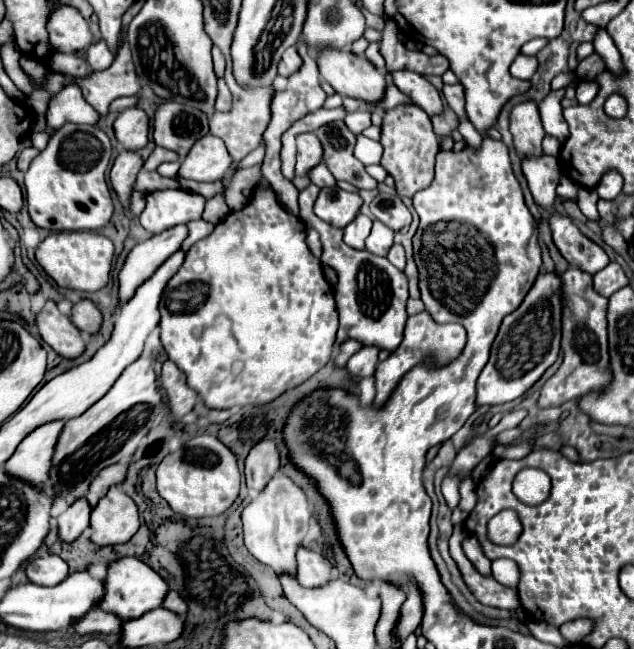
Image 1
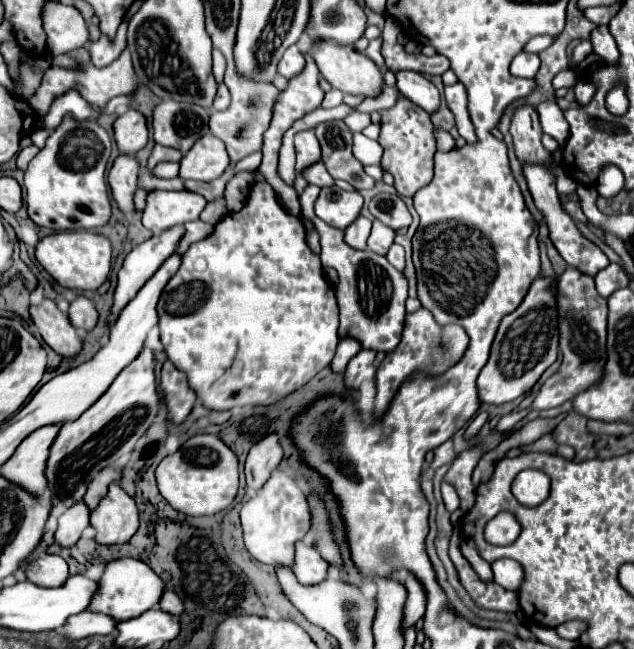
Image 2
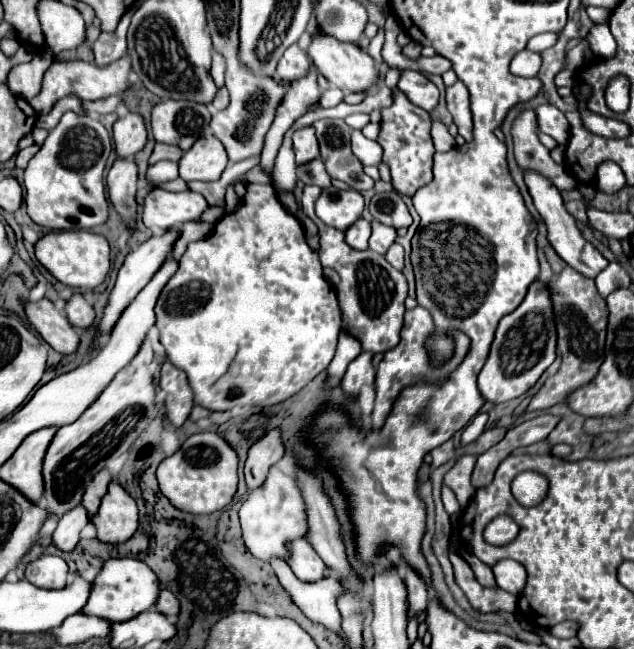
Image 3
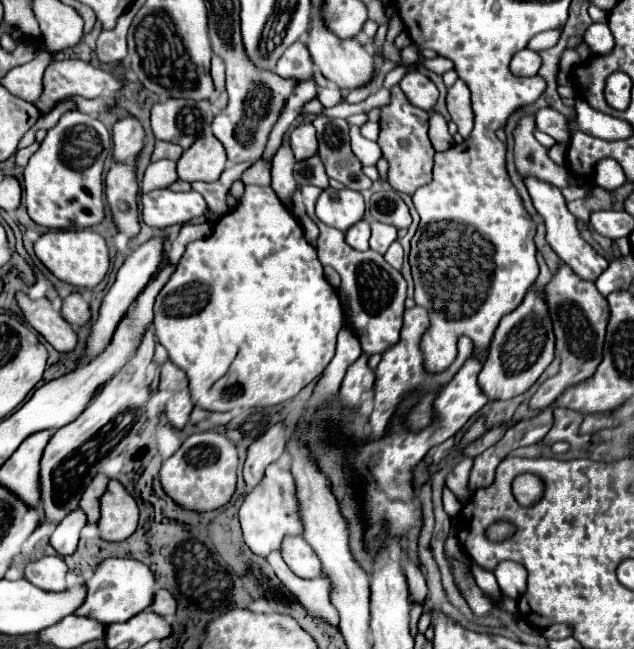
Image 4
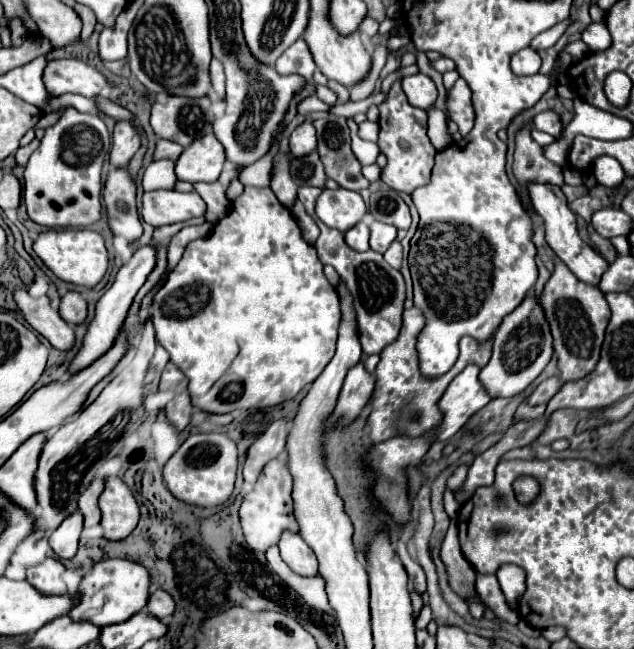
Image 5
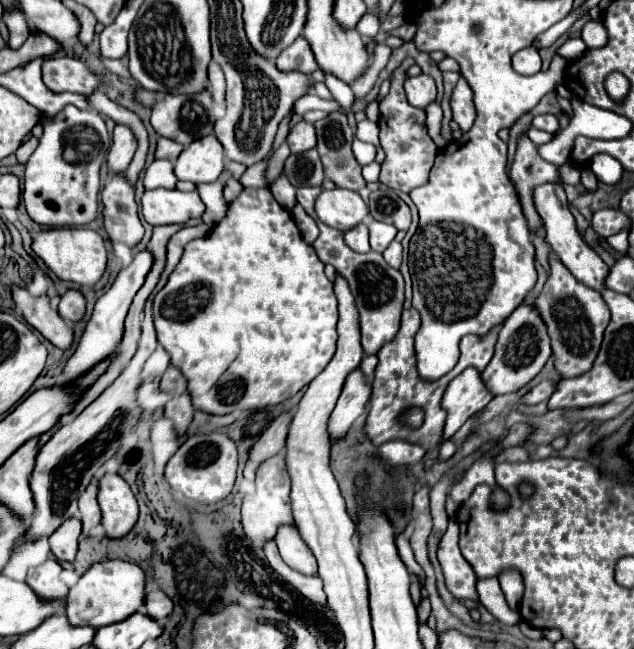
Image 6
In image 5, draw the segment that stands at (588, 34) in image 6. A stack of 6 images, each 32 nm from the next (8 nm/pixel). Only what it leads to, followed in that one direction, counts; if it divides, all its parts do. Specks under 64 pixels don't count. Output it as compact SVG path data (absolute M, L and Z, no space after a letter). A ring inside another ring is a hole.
M592 22L582 32L582 40L588 44L590 52L604 50L604 48L610 46L610 32L608 32L608 28L606 28L604 22Z

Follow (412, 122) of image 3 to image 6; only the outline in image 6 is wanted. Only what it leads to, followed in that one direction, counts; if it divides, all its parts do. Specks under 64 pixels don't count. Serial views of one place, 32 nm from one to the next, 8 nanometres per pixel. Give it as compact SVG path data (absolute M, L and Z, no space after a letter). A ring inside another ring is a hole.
M412 58L404 60L404 64L398 66L398 70L394 70L392 78L390 78L390 94L380 100L380 144L386 152L386 158L382 162L382 172L380 172L380 182L386 184L392 190L400 190L400 192L410 192L416 186L422 186L428 180L428 172L434 164L438 146L434 144L434 140L428 136L426 130L426 114L420 108L414 108L408 104L406 100L406 92L404 92L404 80L406 70L414 64Z

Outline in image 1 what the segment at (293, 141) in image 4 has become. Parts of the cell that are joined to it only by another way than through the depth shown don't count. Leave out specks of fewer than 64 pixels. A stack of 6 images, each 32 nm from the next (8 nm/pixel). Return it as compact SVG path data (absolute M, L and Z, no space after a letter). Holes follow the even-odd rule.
M314 132L298 134L296 146L298 146L298 162L296 162L294 186L298 190L304 190L310 184L310 180L306 178L308 168L314 168L316 164L322 162L322 146L320 146L320 140L316 138Z

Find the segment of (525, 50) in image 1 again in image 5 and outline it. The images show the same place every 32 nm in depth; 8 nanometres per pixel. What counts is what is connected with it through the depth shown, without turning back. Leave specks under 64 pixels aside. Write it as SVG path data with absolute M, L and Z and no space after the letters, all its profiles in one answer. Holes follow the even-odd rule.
M566 18L566 20L562 20L562 22L558 22L556 26L552 26L550 30L546 30L546 32L542 32L542 34L538 34L534 40L532 40L532 48L534 50L544 50L544 48L550 48L550 46L554 46L556 44L556 40L566 32L566 28L570 26L570 18Z

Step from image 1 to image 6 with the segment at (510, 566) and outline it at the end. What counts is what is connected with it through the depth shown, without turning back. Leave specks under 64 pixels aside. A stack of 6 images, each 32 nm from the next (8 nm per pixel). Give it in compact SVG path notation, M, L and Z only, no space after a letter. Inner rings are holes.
M506 570L500 574L500 586L502 586L502 592L506 594L506 602L508 606L518 612L518 602L522 598L522 592L524 592L524 586L522 586L522 578L518 572L514 570Z

